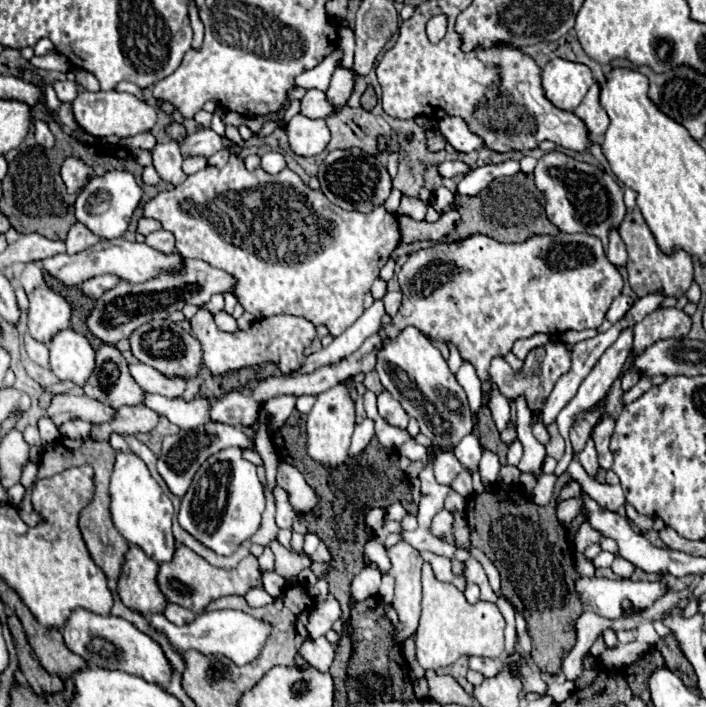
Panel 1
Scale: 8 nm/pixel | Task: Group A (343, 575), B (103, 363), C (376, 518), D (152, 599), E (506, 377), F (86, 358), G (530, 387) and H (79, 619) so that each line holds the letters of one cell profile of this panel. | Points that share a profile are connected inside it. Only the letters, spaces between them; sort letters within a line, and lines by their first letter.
A
B
C
D
E G
F
H

